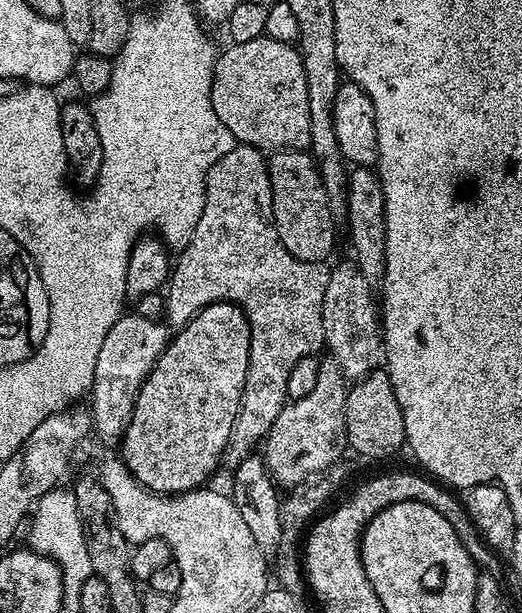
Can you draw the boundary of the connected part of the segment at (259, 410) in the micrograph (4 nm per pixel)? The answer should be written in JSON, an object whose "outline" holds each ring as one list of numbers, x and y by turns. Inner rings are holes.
{"outline":[[237,145,230,149,230,153,218,157,218,161,210,168,206,177,206,201,202,209,202,217,198,217,198,225,194,225,194,233,190,237,188,244,184,246,184,250,175,256,174,266,171,268,168,277,166,284,166,323,172,329,185,327,199,311,205,311,211,303,234,303,237,307,243,309,245,317,248,318,248,324,250,325,250,361,248,362,242,401,240,402,240,412,236,418,236,427,232,430,230,444,231,454,236,454,236,457,251,452,255,448,252,446,255,443,257,446,263,440,269,429,274,425,278,413,282,413,285,403,289,402,288,394,286,393,286,381,290,381,290,372,294,369,294,365,298,365,298,361,302,361,302,357,316,355,319,352,319,347,321,350,325,346,324,330,322,329,322,297,326,293,329,270,330,267,327,262,307,263,301,259,295,259,282,245,282,241,278,237,274,213,272,212,272,190,268,180,268,164,265,152,258,147]]}

